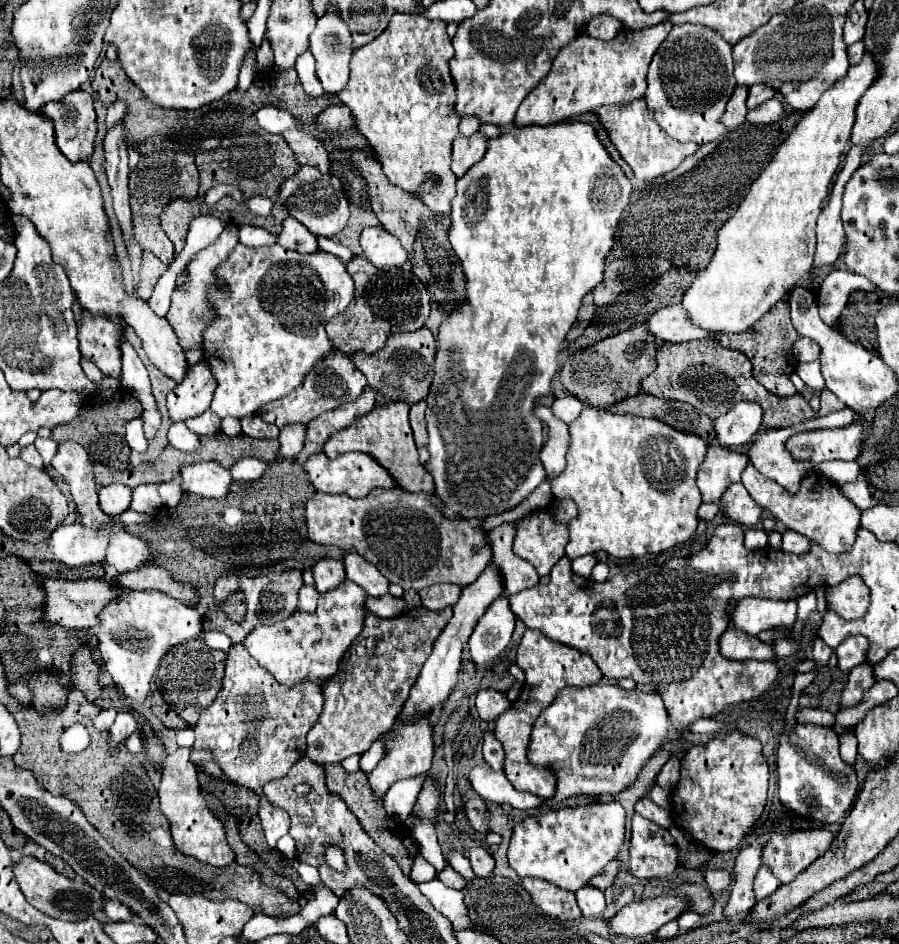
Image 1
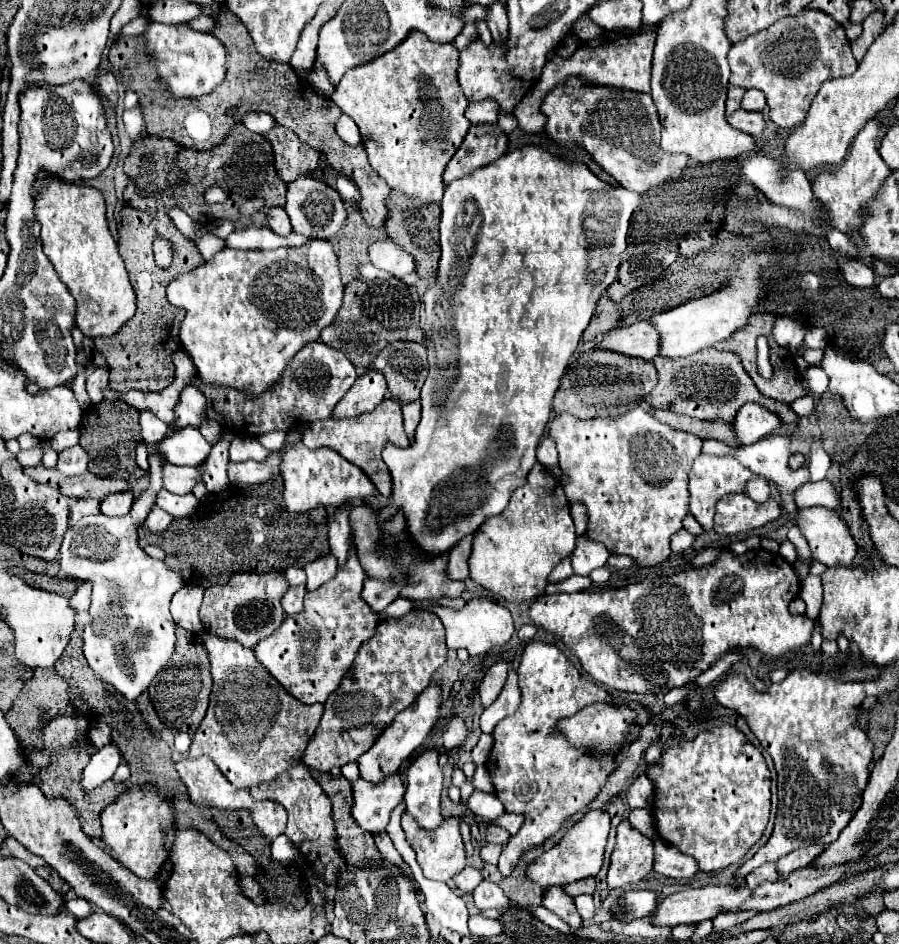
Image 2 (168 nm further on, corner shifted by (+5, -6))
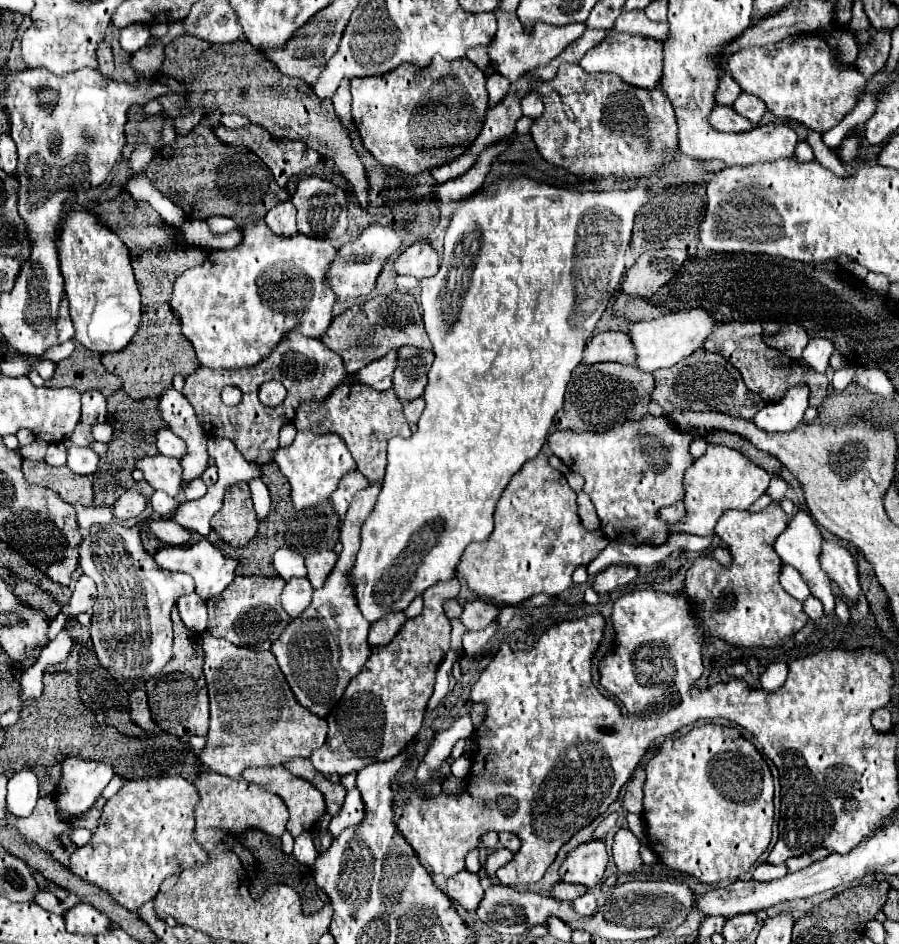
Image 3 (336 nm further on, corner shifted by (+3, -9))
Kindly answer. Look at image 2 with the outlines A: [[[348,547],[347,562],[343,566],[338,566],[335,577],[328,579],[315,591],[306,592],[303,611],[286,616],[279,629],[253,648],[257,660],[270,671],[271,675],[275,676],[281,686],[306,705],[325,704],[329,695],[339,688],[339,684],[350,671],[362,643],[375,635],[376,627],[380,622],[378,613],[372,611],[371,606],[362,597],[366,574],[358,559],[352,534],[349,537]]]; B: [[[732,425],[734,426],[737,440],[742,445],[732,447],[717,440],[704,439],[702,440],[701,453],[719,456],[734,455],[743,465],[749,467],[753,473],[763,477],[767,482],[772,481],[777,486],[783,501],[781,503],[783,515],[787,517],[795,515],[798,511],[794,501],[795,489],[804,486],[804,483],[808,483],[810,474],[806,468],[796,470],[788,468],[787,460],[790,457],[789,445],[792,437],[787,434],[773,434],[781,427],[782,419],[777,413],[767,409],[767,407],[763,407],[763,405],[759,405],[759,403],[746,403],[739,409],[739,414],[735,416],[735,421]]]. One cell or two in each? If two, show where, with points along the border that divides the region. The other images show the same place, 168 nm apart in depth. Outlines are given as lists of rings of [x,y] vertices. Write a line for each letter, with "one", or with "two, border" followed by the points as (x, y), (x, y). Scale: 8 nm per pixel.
A: one
B: two, border (772, 434), (760, 438), (756, 442), (742, 444)

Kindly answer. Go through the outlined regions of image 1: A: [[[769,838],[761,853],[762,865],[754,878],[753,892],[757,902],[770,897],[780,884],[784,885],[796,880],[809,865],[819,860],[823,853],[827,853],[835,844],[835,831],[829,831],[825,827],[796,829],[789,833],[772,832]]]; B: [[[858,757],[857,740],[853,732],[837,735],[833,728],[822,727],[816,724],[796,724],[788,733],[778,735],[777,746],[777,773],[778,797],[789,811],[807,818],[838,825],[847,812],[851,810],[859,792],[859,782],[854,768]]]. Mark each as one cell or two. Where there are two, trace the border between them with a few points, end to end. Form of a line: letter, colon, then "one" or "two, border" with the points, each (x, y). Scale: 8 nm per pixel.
A: two, border (762, 865), (768, 868), (780, 883)
B: two, border (839, 736), (839, 756), (853, 766)

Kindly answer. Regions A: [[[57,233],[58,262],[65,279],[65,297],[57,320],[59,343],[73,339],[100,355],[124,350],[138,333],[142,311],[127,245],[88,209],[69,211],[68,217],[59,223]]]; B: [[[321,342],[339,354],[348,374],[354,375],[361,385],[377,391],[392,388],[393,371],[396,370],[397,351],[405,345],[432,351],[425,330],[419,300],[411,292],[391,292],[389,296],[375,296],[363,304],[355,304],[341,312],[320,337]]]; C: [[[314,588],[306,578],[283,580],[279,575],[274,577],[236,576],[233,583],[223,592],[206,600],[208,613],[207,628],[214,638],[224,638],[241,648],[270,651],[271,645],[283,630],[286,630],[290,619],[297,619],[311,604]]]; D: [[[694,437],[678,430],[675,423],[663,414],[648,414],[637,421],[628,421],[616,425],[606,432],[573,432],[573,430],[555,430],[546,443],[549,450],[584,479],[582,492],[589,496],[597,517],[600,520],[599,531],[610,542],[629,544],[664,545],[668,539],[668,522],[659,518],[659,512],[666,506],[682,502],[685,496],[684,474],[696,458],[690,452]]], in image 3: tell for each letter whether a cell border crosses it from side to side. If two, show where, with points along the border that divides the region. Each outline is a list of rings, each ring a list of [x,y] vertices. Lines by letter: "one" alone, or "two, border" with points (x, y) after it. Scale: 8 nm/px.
A: two, border (65, 296), (67, 309), (74, 326), (73, 339)
B: two, border (396, 351), (389, 350), (353, 374)
C: two, border (286, 581), (279, 600), (282, 608), (290, 618)
D: one

